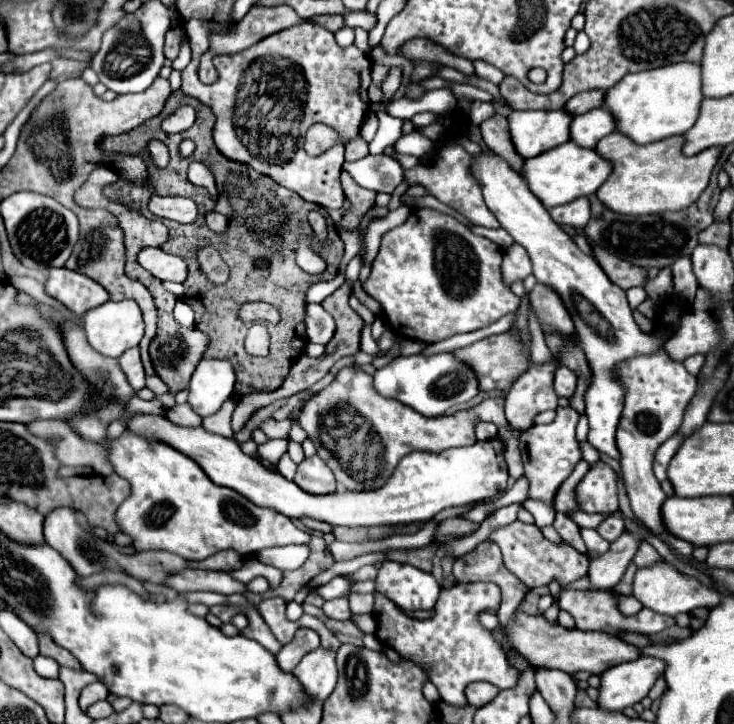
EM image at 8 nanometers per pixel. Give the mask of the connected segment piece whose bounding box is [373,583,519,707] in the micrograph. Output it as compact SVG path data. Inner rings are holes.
M455 583L453 587L441 591L439 601L435 605L435 617L419 621L419 619L411 619L411 617L403 615L395 607L395 603L391 603L381 593L375 593L375 611L373 611L373 617L377 617L375 637L381 643L385 643L387 647L395 649L403 659L409 659L409 661L421 665L427 675L427 681L431 681L437 687L439 699L443 703L447 703L451 707L465 707L465 693L463 691L473 681L487 681L499 689L515 687L519 681L519 671L507 663L501 645L493 639L491 631L481 627L481 623L477 621L477 615L481 611L499 609L499 605L501 605L501 589L497 589L497 585L493 585L493 583Z

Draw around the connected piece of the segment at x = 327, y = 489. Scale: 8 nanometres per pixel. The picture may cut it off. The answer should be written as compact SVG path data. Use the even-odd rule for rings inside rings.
M317 455L307 457L299 463L293 481L301 489L305 489L307 493L313 493L313 495L329 495L329 493L337 491L337 481L333 477L333 471Z

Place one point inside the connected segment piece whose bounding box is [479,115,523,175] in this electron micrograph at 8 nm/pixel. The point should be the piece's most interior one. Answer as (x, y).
(495, 131)

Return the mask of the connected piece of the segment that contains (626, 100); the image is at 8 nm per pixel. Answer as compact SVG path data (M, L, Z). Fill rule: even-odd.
M687 61L629 73L605 95L605 107L613 113L617 129L639 145L687 133L699 117L701 101L701 67Z

